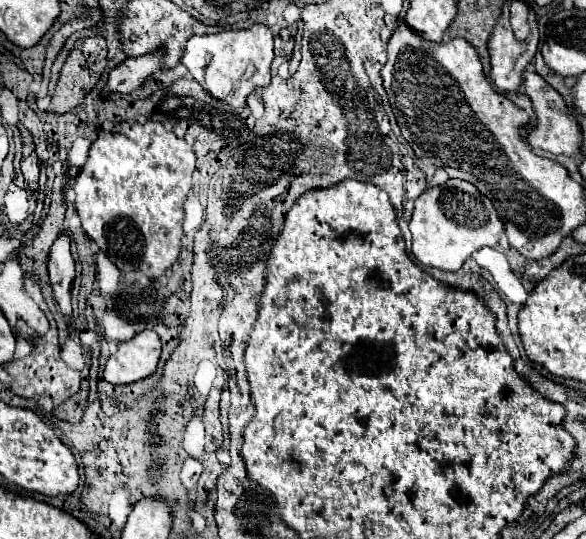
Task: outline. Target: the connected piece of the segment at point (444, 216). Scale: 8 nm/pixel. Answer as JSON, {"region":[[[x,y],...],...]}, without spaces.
{"region":[[[448,179],[444,185],[426,189],[416,199],[412,215],[412,255],[422,265],[444,271],[458,271],[476,249],[498,245],[500,233],[504,233],[502,221],[490,199],[486,199],[474,185],[462,179]]]}

